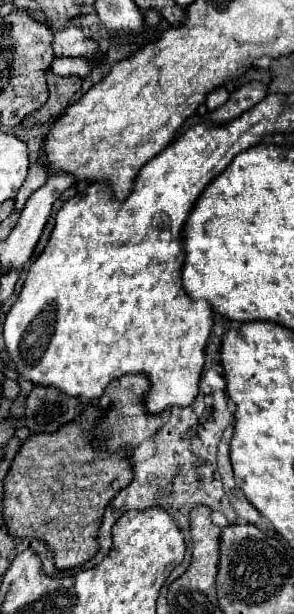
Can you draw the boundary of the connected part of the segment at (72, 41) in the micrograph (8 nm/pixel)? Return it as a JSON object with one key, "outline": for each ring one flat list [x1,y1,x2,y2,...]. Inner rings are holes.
{"outline":[[65,27,53,35,51,49,55,57,93,57,97,53,97,43,87,39,79,27]]}

